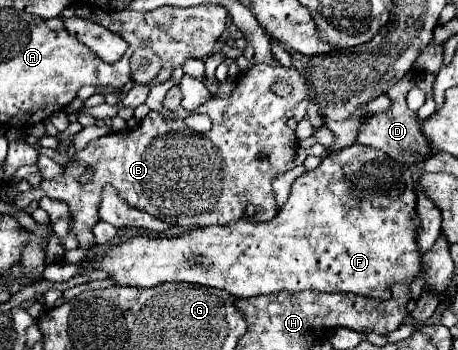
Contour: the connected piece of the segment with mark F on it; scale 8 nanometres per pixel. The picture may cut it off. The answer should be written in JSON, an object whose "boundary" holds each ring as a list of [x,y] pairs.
{"boundary":[[[354,143],[338,153],[330,153],[322,163],[298,177],[292,185],[286,205],[268,223],[248,219],[224,227],[202,227],[180,237],[134,237],[112,247],[106,255],[86,261],[86,271],[104,269],[118,285],[154,287],[166,281],[186,281],[204,287],[224,289],[236,297],[254,297],[278,293],[282,289],[296,293],[304,289],[320,293],[356,293],[372,299],[388,299],[394,283],[410,285],[422,269],[416,233],[418,215],[414,215],[416,183],[412,173],[384,151]]]}

